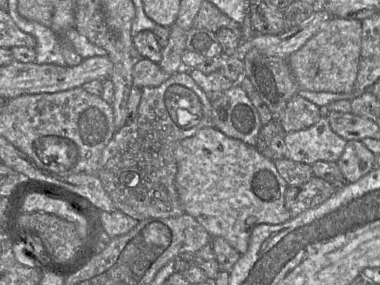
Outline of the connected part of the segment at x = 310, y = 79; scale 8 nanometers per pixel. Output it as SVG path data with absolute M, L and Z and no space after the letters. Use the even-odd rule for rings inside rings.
M332 17L287 62L300 86L314 92L350 93L355 90L362 40L362 22Z

